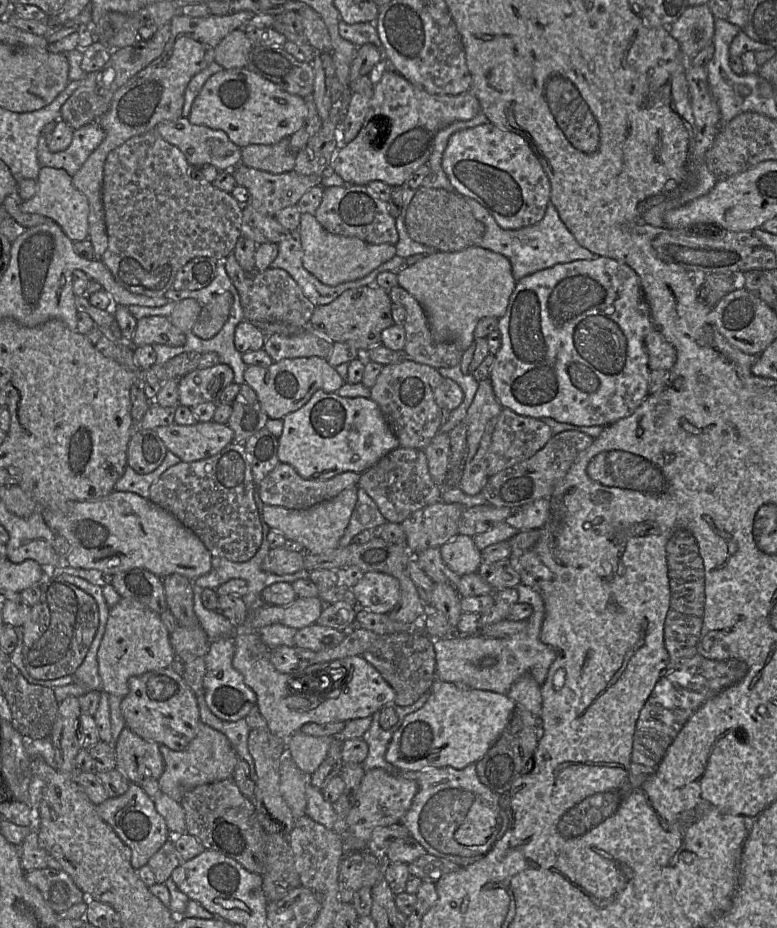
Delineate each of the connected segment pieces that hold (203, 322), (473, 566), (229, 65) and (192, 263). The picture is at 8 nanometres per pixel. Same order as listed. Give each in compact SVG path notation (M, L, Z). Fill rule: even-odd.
M228 291L213 295L211 301L203 306L192 333L202 339L214 337L225 324L232 302L233 297Z
M457 535L440 547L443 562L459 575L476 573L482 564L479 550L472 536Z
M233 30L217 45L214 61L224 69L244 68L252 48L253 43L243 30Z
M196 257L187 262L177 273L172 289L199 290L208 286L216 276L217 262L207 257Z

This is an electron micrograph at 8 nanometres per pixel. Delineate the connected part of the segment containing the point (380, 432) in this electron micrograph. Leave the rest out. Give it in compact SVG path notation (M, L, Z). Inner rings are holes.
M318 390L304 406L282 420L284 426L277 451L279 461L291 465L305 479L325 480L348 471L361 474L400 447L381 410L370 397L347 398Z

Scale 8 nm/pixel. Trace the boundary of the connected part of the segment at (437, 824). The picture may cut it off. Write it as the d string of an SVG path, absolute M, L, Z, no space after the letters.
M373 714L372 718L369 729L362 737L369 746L362 767L366 771L381 768L399 778L417 783L418 792L400 822L408 829L410 837L418 841L431 856L454 855L473 858L473 862L484 857L510 827L510 815L502 801L504 792L494 791L484 785L478 777L475 764L463 768L428 768L422 771L395 768L385 758L387 746L395 731L385 731L380 725L378 714Z

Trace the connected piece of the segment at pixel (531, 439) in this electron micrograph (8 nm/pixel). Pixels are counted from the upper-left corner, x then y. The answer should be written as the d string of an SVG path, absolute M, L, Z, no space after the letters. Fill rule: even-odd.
M503 408L497 417L491 433L486 462L488 475L514 465L531 457L540 450L554 435L551 428L543 420L519 415L508 408Z

